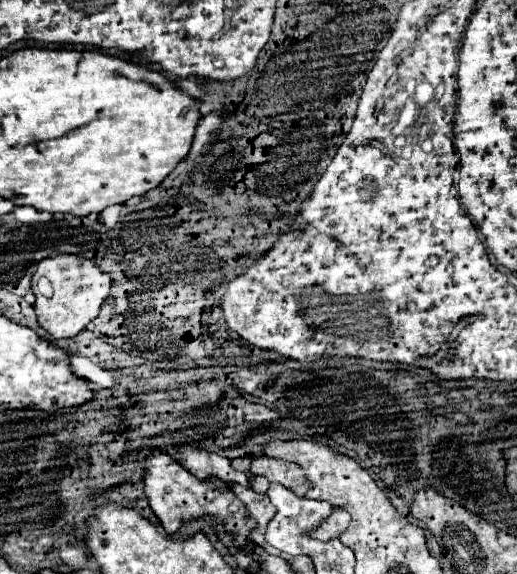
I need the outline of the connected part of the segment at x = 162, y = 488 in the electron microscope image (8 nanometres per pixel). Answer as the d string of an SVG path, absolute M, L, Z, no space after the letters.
M153 448L151 454L143 458L143 462L145 462L145 472L141 480L143 492L147 496L151 510L161 520L167 534L173 534L183 520L203 516L209 522L207 516L217 514L217 518L225 518L225 522L229 522L229 530L233 530L235 534L241 534L241 538L249 542L247 534L253 526L253 520L249 520L245 504L219 478L211 476L207 480L199 480L197 476L189 474L179 462L175 462L167 452L159 448Z

